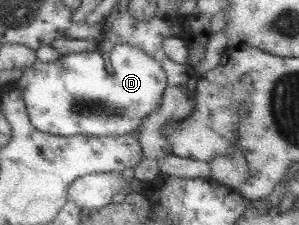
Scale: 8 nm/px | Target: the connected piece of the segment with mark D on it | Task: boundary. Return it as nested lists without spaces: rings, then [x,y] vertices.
[[[117,45],[114,46],[114,49],[111,50],[110,54],[111,66],[113,67],[113,72],[108,73],[105,69],[105,61],[101,57],[101,54],[95,48],[91,48],[85,52],[76,52],[69,53],[66,55],[59,55],[55,61],[50,61],[48,63],[39,62],[38,59],[35,59],[33,66],[30,68],[25,68],[22,71],[21,76],[17,81],[19,86],[20,98],[24,102],[26,114],[31,122],[31,125],[46,134],[53,134],[58,136],[72,136],[77,134],[89,134],[92,136],[116,136],[123,135],[128,133],[134,133],[137,131],[139,124],[142,119],[146,119],[150,115],[156,114],[158,106],[160,106],[160,100],[162,98],[163,90],[165,89],[166,77],[165,72],[162,70],[160,64],[155,61],[151,56],[148,56],[145,52],[142,52],[140,49],[129,45]]]

